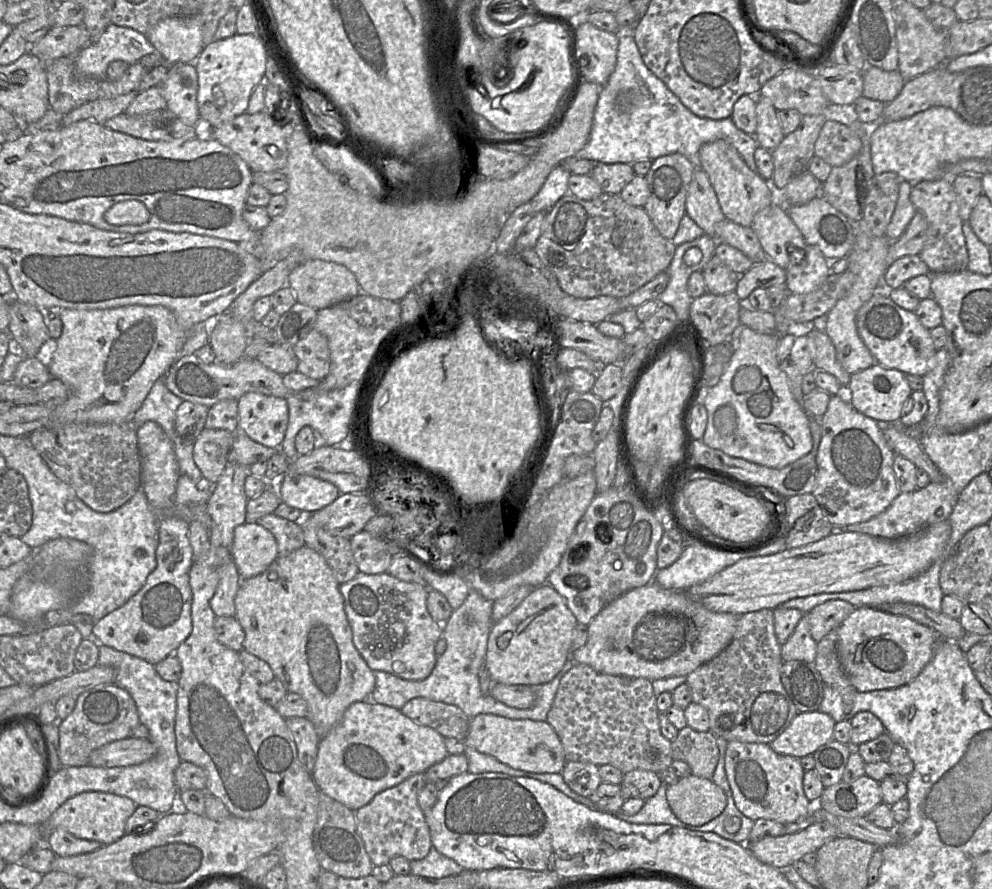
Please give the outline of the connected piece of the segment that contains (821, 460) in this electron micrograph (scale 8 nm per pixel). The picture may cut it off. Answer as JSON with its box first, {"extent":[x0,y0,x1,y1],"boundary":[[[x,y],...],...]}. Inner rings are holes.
{"extent":[812,395,901,528],"boundary":[[[845,395],[832,396],[821,418],[816,485],[812,492],[823,518],[834,528],[843,528],[884,512],[901,493],[893,471],[895,456],[877,421],[857,412]]]}

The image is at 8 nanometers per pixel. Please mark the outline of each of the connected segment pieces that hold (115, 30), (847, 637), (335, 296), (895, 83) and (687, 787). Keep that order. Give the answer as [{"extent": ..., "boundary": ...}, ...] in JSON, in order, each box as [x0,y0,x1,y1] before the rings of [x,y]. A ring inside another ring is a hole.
[{"extent":[74,23,156,79],"boundary":[[[111,23],[96,42],[87,44],[74,56],[74,63],[79,75],[95,79],[107,79],[106,71],[111,62],[121,60],[131,65],[137,63],[142,57],[153,54],[155,51],[156,49],[144,34],[132,28]]]},{"extent":[837,607,940,692],"boundary":[[[860,607],[837,628],[837,653],[850,683],[859,692],[898,688],[914,680],[932,659],[940,637],[930,627],[875,607]]]},{"extent":[287,259,361,310],"boundary":[[[307,259],[293,269],[289,274],[287,286],[293,290],[298,302],[316,310],[351,299],[361,292],[355,275],[348,268],[320,259]]]},{"extent":[862,66,906,104],"boundary":[[[871,66],[862,70],[862,96],[885,104],[894,100],[902,91],[906,81],[898,70],[885,71]]]},{"extent":[666,774,727,826],"boundary":[[[693,774],[669,785],[666,796],[675,816],[693,826],[704,825],[718,817],[727,804],[726,795],[718,785]]]}]

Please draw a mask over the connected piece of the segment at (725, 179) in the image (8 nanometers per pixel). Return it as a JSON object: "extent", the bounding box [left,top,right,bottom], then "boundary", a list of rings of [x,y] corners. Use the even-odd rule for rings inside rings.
{"extent":[699,140,776,227],"boundary":[[[724,140],[703,144],[699,150],[699,164],[708,175],[725,218],[736,224],[751,227],[755,214],[776,201],[766,180],[752,171],[737,150]]]}

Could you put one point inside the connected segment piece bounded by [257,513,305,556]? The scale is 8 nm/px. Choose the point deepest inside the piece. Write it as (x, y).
(289, 535)

